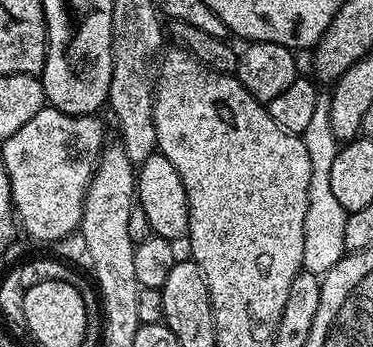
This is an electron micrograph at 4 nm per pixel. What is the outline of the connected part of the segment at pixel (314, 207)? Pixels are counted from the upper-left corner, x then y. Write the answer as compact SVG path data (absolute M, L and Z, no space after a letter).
M319 92L316 112L300 136L304 147L308 147L308 159L312 163L312 179L308 187L308 215L304 215L302 268L307 273L325 275L347 254L344 247L344 223L348 216L346 209L340 207L336 195L332 192L332 163L336 160L340 142L336 135L332 135L332 99L329 92Z

